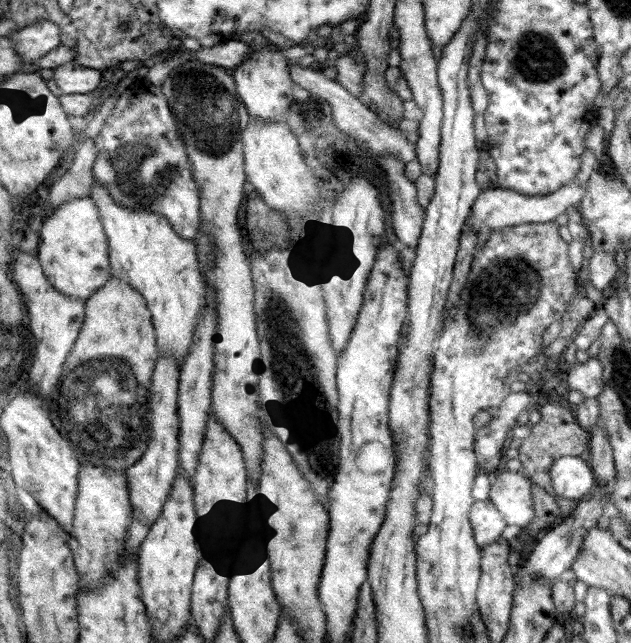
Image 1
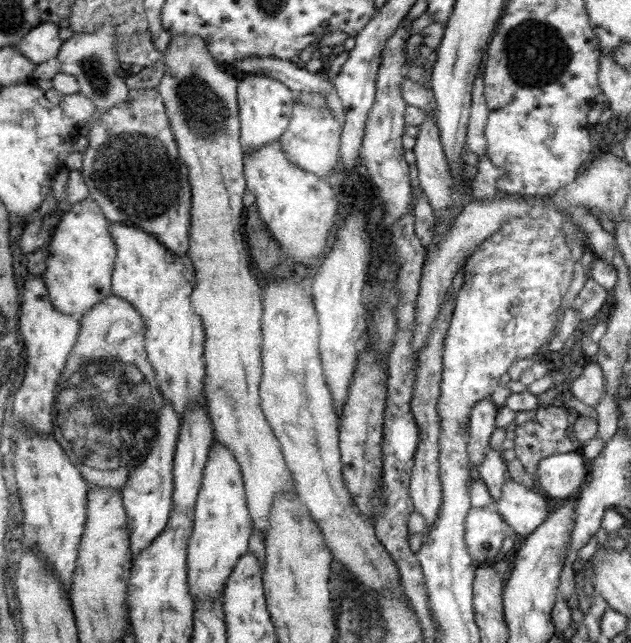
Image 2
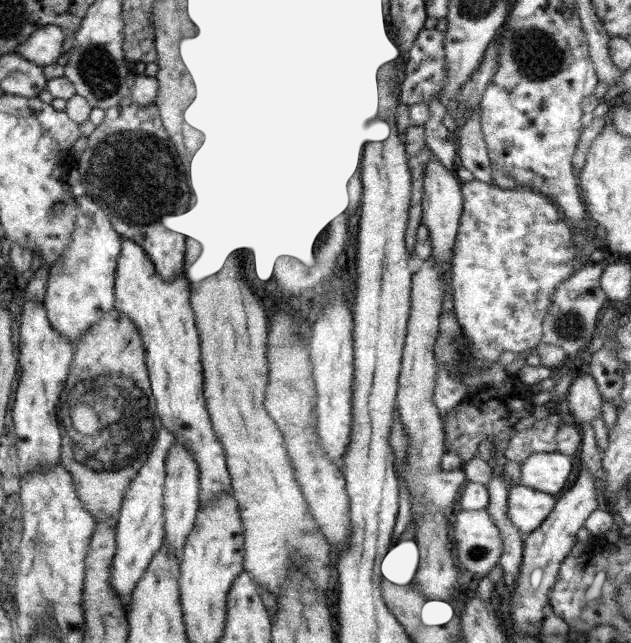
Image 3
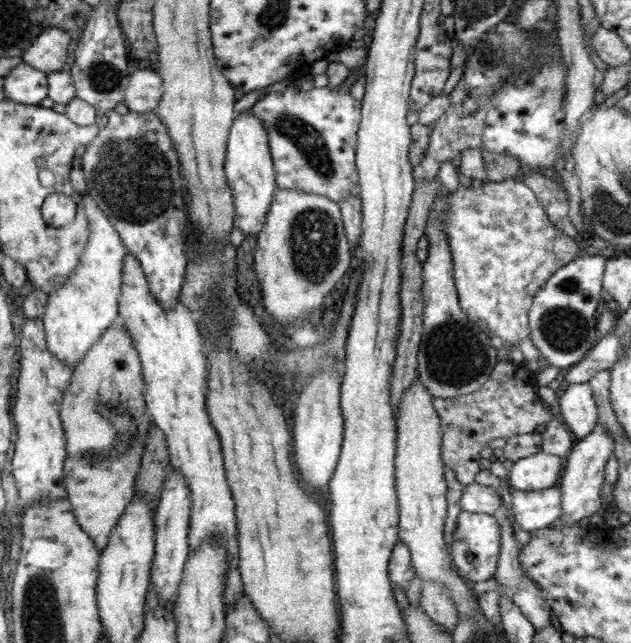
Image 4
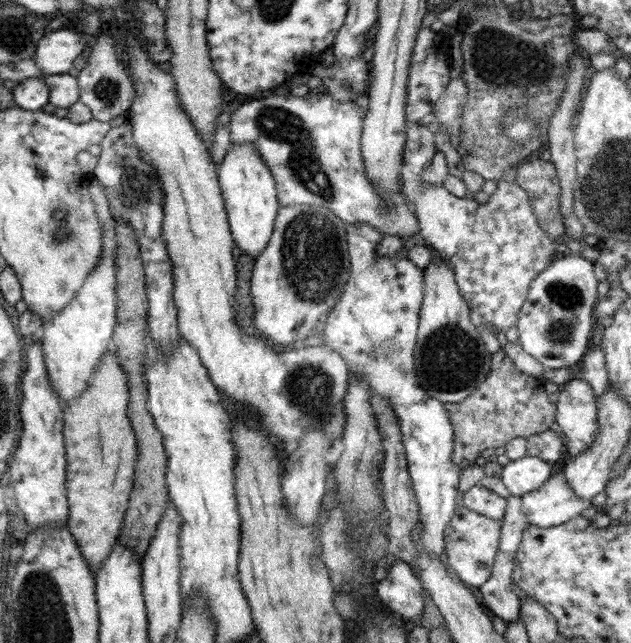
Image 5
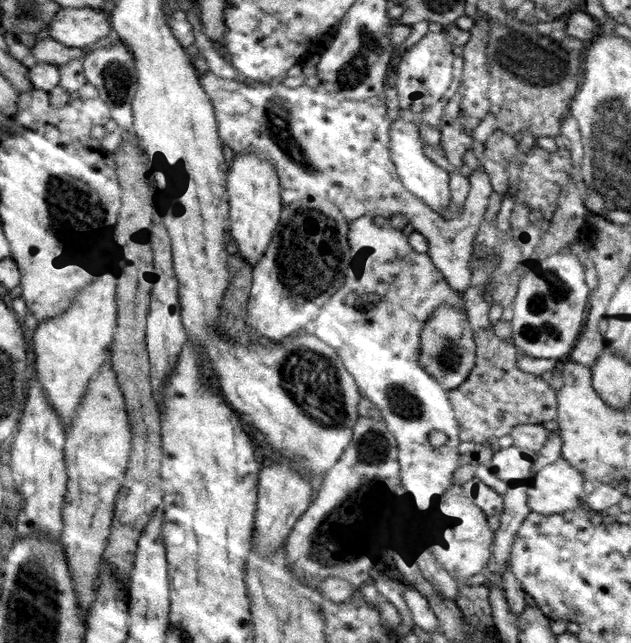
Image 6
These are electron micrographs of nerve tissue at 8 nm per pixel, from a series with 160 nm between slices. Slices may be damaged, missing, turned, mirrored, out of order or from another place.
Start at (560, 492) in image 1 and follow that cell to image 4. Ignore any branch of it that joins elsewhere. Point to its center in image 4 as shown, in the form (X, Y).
(538, 472)

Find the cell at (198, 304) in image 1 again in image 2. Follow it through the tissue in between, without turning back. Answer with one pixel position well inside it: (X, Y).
(159, 287)

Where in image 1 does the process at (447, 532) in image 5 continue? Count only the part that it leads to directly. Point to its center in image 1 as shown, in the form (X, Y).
(487, 523)

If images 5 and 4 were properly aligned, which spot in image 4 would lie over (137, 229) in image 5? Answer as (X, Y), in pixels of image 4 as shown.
(137, 229)

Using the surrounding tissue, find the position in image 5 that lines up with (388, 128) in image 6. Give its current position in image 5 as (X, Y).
(382, 144)

